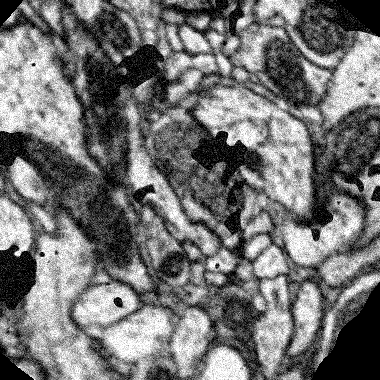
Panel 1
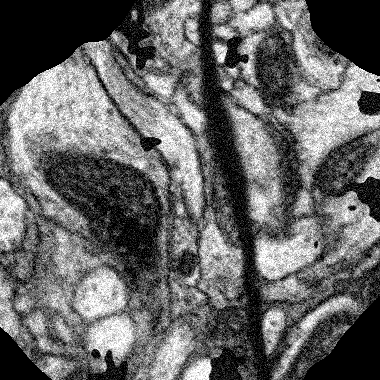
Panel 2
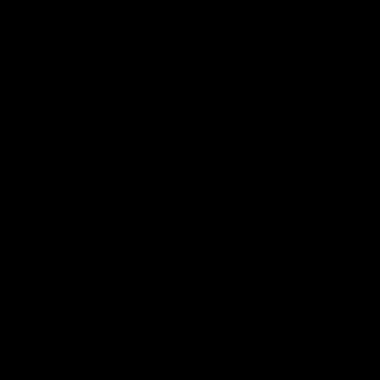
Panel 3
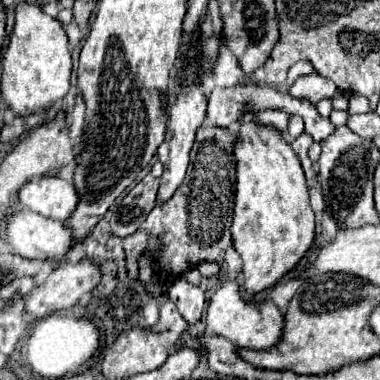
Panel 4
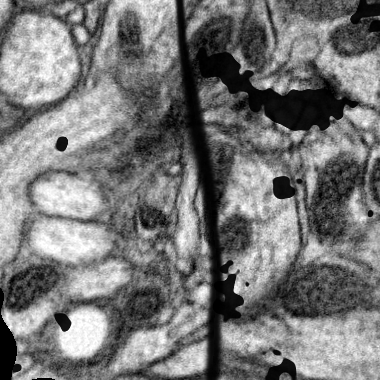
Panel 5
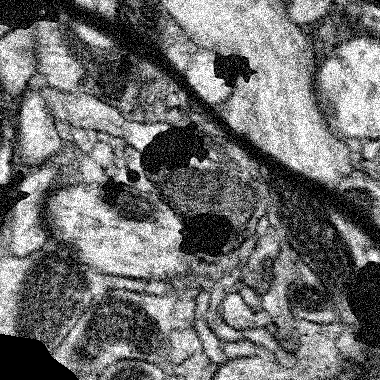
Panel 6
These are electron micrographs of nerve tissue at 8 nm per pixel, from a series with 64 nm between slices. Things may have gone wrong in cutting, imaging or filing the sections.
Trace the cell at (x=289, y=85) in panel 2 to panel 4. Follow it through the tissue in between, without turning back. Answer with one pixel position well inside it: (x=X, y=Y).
(x=346, y=170)

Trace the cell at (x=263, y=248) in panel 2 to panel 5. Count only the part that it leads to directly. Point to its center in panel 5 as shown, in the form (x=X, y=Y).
(x=252, y=338)

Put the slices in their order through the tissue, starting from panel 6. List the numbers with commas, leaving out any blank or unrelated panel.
6, 5, 1, 4, 2

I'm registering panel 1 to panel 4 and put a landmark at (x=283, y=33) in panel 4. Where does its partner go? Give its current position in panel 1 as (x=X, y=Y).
(x=130, y=13)

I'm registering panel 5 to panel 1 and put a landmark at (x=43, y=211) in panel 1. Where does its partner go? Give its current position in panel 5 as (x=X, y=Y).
(x=93, y=87)

